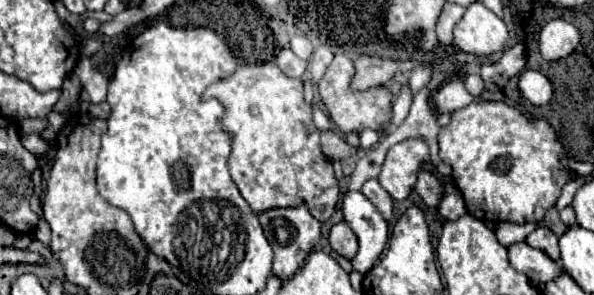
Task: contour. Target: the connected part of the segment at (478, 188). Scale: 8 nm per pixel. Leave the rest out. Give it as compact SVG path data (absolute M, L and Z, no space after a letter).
M470 103L454 111L450 123L438 133L438 145L440 159L452 167L452 179L464 195L468 213L480 221L536 223L546 209L556 205L562 185L568 181L568 169L560 163L562 143L556 141L552 127L544 119L530 123L518 109L506 103Z

